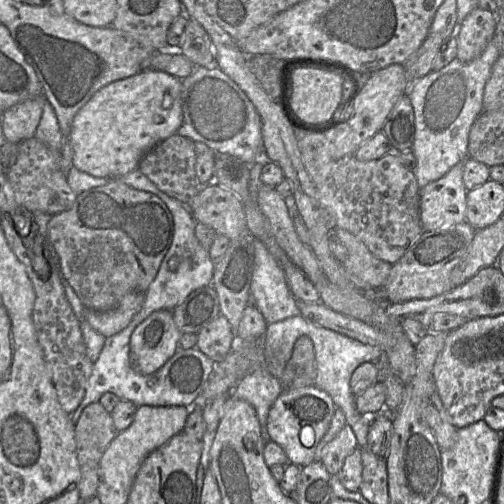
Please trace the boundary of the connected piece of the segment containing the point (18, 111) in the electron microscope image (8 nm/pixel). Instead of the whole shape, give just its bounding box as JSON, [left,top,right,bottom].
[2,94,46,143]

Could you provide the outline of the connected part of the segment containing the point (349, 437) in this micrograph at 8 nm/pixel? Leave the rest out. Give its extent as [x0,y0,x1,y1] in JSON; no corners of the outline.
[320,424,357,475]

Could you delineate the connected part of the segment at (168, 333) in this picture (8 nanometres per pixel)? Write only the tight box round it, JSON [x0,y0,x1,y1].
[130,309,181,375]

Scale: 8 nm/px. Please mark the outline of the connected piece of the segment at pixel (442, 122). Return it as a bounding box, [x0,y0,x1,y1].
[409,35,501,189]

